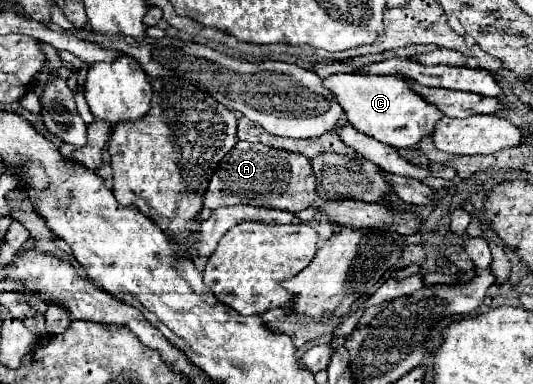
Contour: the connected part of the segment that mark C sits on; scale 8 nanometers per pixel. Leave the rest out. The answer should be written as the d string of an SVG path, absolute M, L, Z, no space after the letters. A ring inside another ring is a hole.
M333 74L323 80L325 88L329 88L345 110L345 118L353 124L355 130L387 144L393 148L411 148L423 140L423 136L431 136L435 124L445 116L441 110L413 94L411 84L397 74L387 76L365 76L365 74Z

